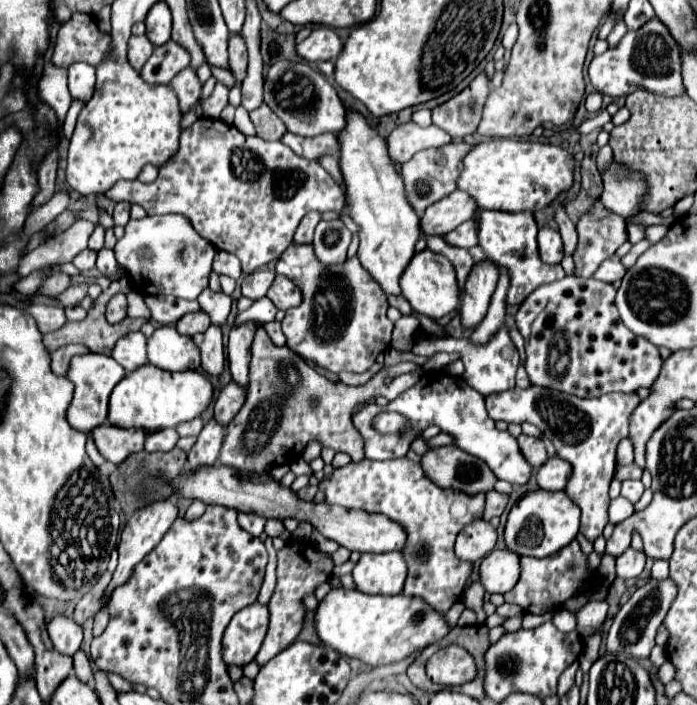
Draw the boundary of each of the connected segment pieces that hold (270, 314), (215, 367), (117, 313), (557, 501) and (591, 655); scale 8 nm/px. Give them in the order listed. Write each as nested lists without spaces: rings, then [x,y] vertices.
[[[261,297],[261,299],[253,301],[253,307],[249,307],[247,311],[240,312],[237,315],[234,326],[245,323],[248,320],[267,323],[267,321],[273,321],[275,319],[275,313],[277,313],[277,307],[273,305],[273,301],[269,297]]]
[[[209,327],[205,333],[197,333],[193,337],[193,343],[197,345],[201,353],[201,367],[213,377],[219,377],[225,369],[225,351],[223,351],[223,341],[221,341],[221,329]]]
[[[117,293],[109,299],[107,309],[105,309],[105,317],[111,323],[119,323],[121,319],[127,317],[127,297],[123,293]]]
[[[531,491],[515,503],[505,521],[505,545],[519,557],[549,557],[561,551],[579,533],[577,505],[563,491]]]
[[[596,632],[584,642],[583,651],[578,660],[580,668],[584,673],[588,673],[591,665],[599,658],[599,648],[602,641],[601,632]]]

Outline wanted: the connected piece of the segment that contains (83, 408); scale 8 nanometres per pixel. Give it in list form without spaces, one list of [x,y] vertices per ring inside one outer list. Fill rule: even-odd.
[[[87,353],[73,357],[71,367],[67,371],[67,377],[75,383],[75,395],[71,401],[71,407],[67,411],[67,421],[73,429],[79,429],[83,433],[93,431],[101,423],[107,421],[107,401],[113,391],[113,387],[125,377],[125,369],[113,361],[113,357],[101,355],[101,353]]]

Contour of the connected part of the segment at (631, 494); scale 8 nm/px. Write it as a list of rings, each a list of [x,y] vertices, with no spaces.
[[[623,481],[623,487],[621,487],[621,495],[627,497],[631,503],[637,503],[643,495],[645,487],[641,481]]]

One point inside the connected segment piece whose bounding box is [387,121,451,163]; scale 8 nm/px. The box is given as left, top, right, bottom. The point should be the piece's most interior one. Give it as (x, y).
(407, 139)

